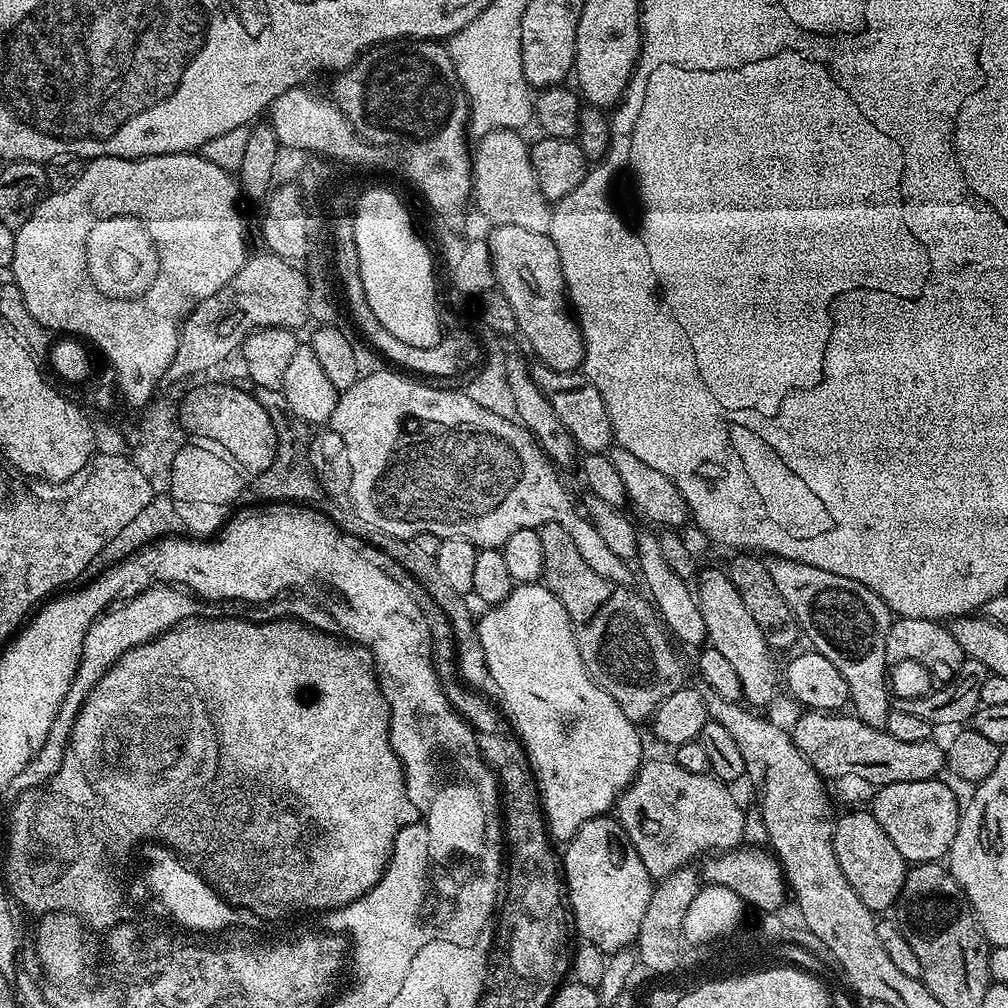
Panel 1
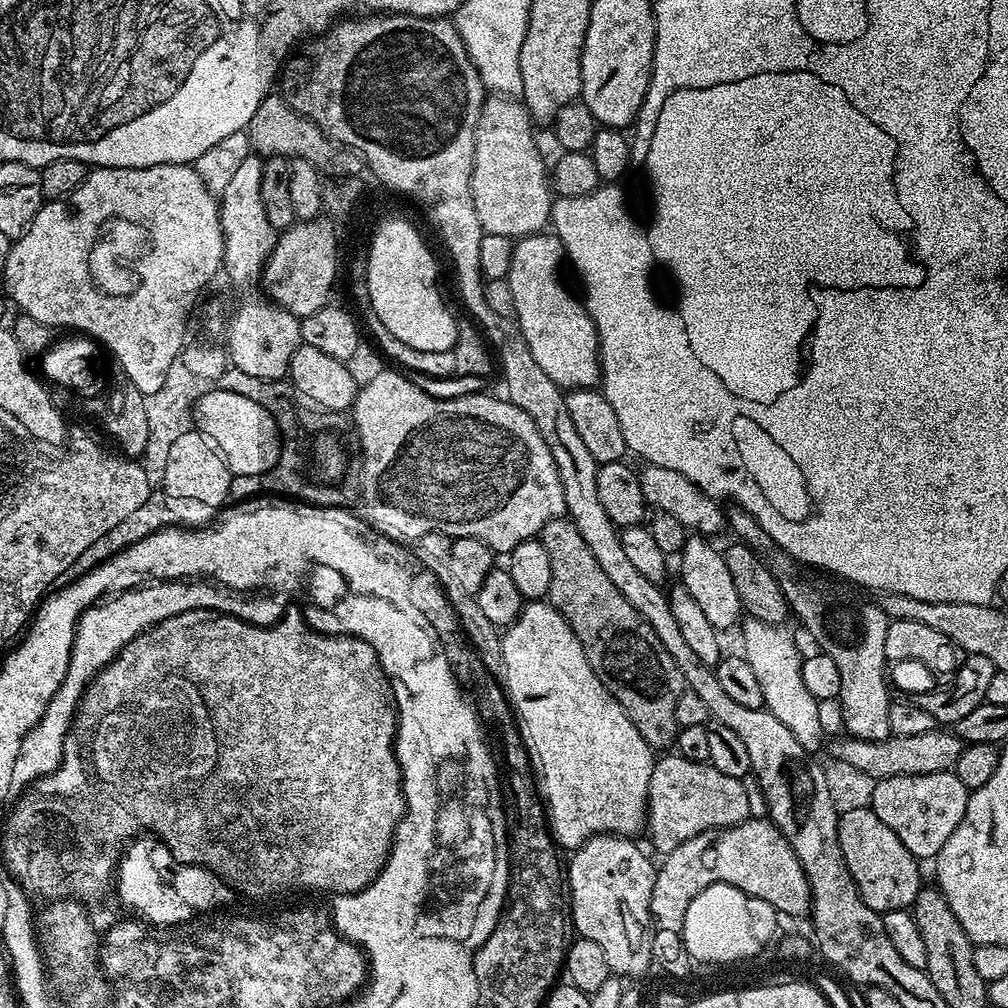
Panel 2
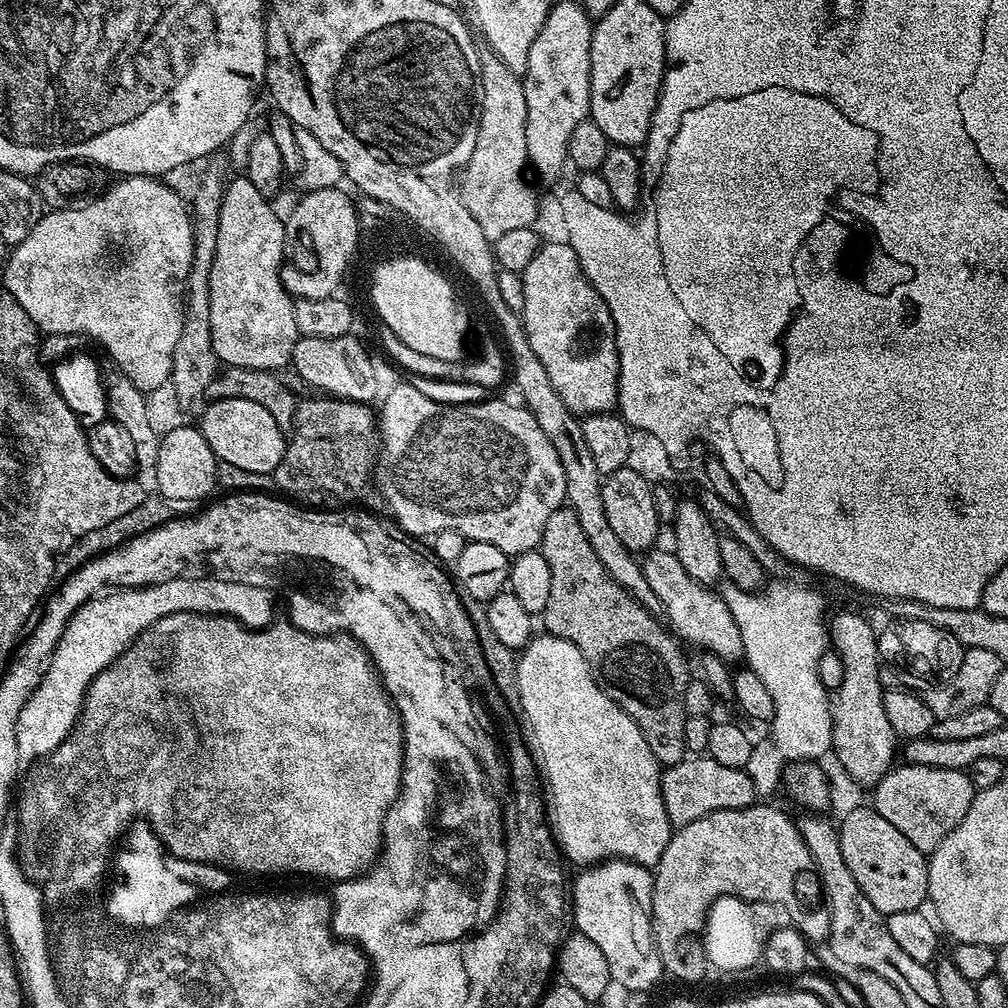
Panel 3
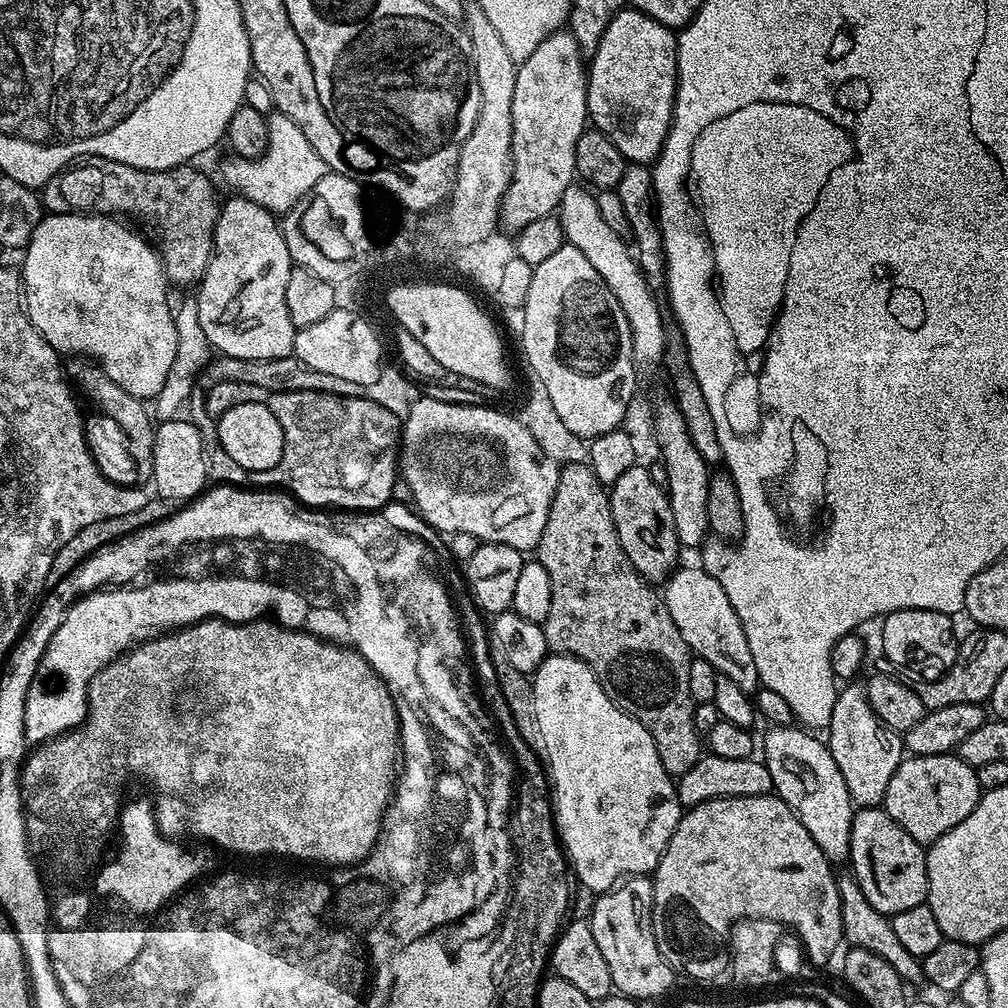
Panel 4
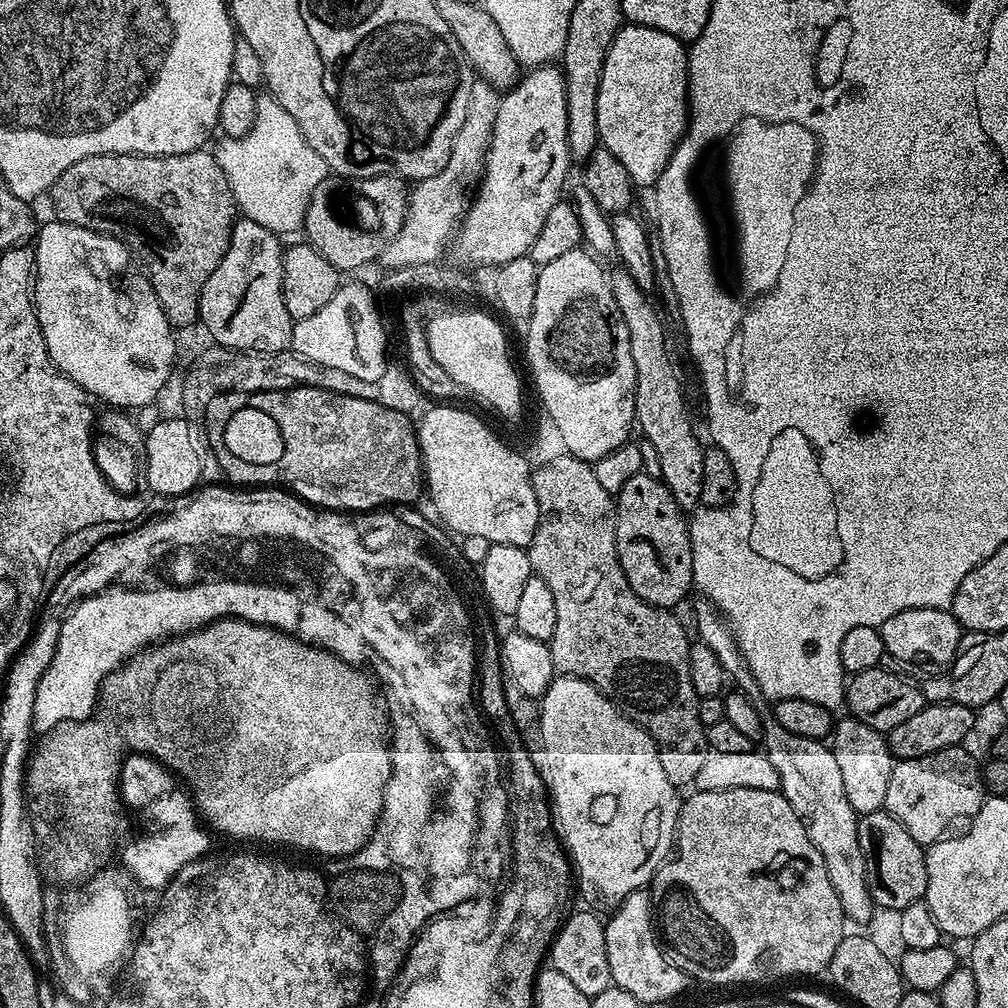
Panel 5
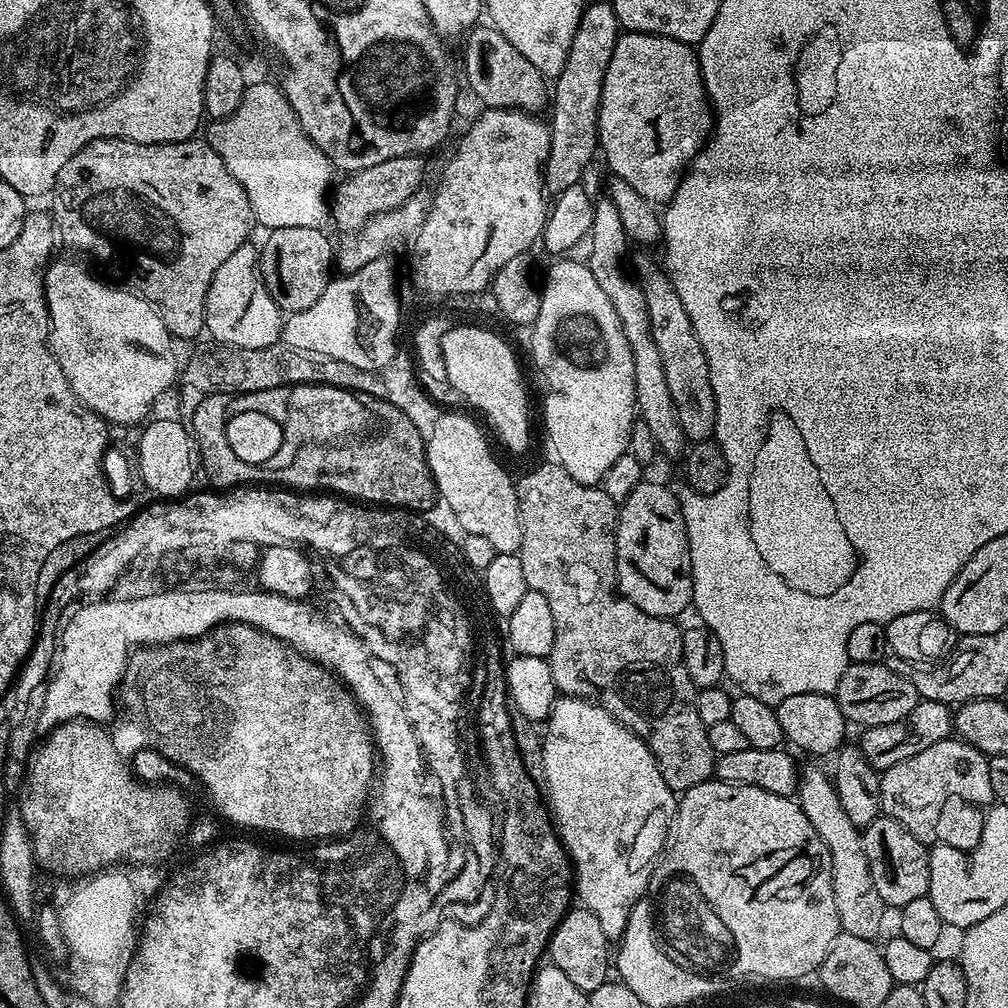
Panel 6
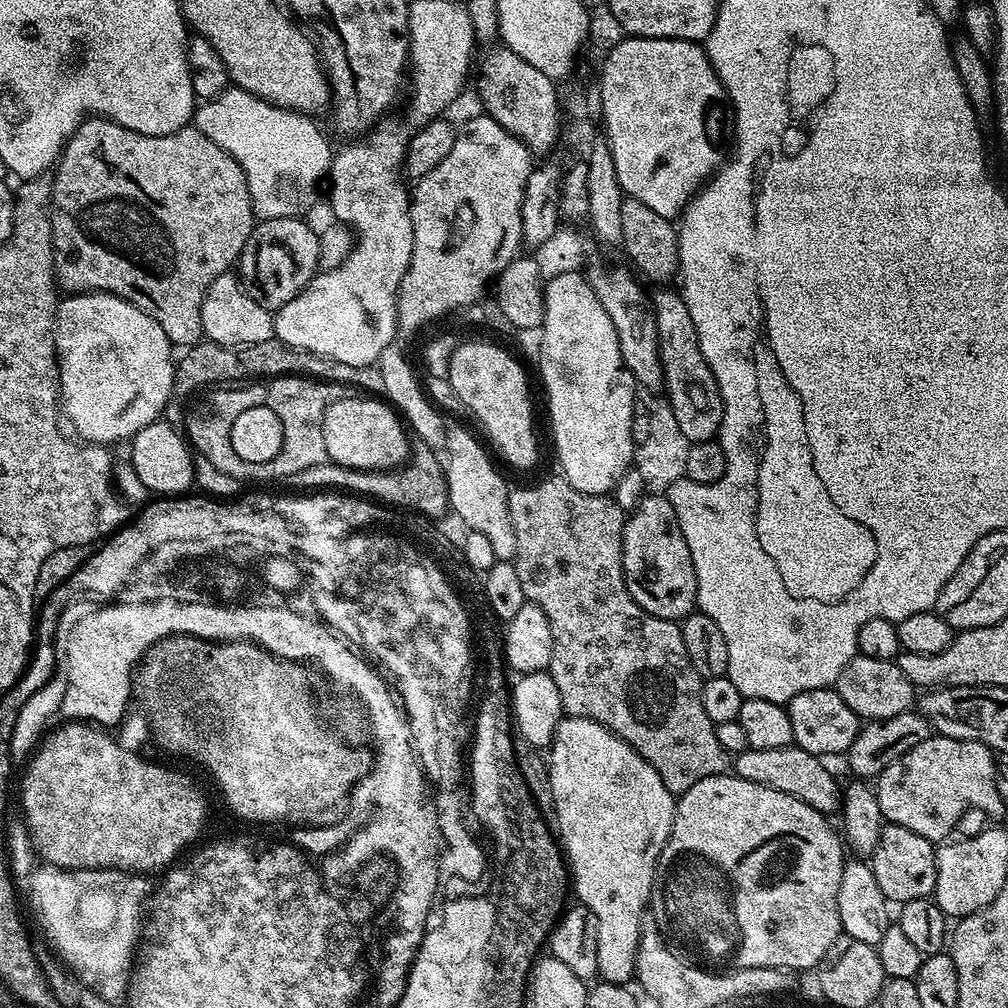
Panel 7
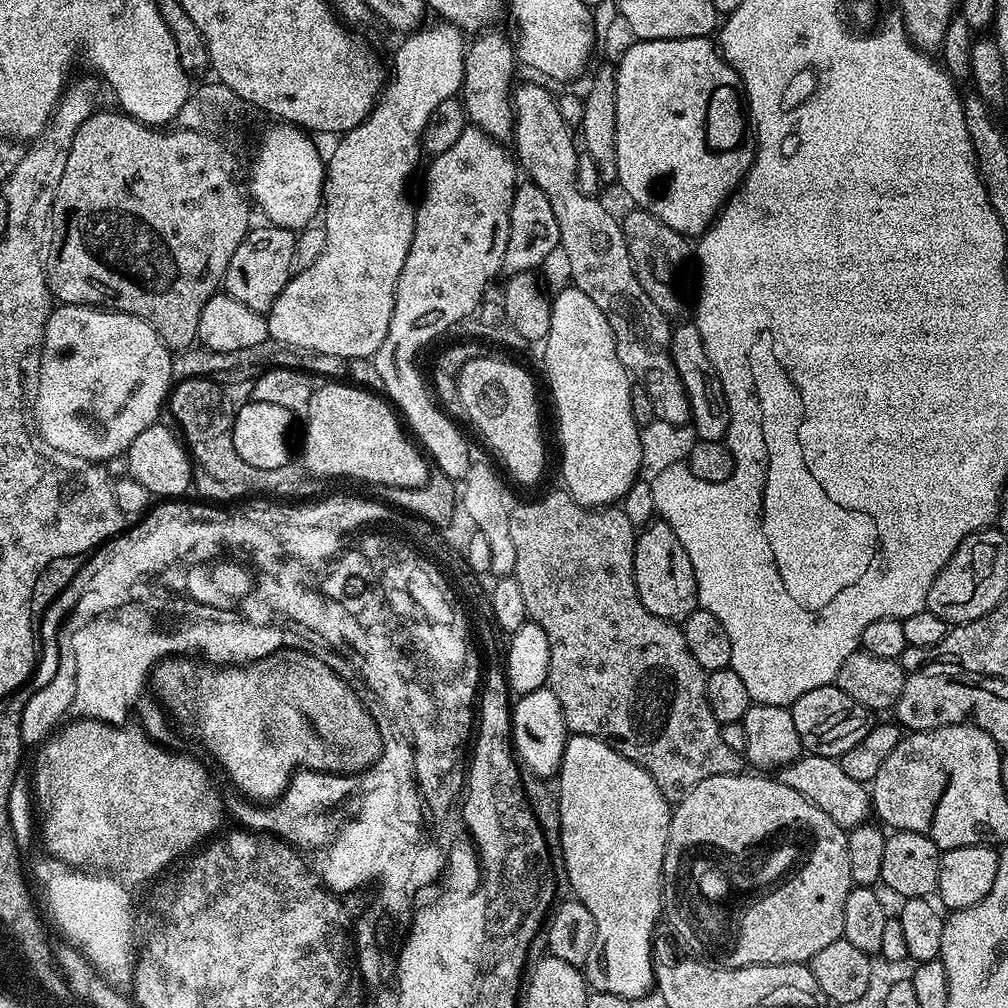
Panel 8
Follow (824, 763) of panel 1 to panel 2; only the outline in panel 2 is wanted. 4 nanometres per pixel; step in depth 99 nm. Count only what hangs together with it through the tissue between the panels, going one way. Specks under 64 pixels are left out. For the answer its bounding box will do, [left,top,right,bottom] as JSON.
[832,730,964,780]

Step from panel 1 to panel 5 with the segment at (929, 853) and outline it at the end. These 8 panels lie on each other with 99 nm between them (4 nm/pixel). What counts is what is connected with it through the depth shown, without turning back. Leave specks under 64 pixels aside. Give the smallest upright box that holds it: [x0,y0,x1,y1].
[883,747,982,846]

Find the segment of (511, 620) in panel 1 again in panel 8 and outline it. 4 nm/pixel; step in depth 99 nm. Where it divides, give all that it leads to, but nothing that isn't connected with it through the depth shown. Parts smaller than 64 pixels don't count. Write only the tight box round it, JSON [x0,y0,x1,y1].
[558,735,672,1002]

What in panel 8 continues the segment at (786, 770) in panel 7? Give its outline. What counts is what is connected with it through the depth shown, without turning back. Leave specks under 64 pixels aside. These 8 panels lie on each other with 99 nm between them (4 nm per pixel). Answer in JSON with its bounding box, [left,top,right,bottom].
[778,754,872,830]

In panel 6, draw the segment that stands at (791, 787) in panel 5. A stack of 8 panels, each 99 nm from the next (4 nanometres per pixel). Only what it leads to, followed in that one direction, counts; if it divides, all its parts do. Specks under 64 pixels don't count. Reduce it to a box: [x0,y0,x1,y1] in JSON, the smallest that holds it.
[796,768,885,940]

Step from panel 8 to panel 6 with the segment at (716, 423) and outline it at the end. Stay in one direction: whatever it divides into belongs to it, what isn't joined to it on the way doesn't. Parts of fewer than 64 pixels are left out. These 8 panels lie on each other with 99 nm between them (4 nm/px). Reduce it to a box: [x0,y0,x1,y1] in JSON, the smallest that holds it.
[634,250,716,441]

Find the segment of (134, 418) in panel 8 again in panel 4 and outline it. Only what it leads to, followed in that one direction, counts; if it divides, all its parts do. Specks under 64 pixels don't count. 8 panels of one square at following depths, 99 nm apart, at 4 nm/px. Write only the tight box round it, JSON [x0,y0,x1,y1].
[22,212,178,402]

